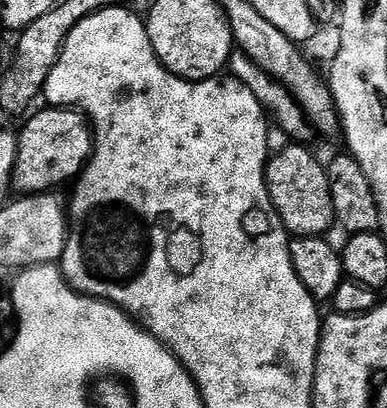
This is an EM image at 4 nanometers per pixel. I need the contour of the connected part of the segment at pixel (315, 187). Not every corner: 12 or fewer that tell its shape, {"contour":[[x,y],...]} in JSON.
{"contour":[[303,144],[267,163],[267,191],[288,235],[336,225],[327,167]]}

